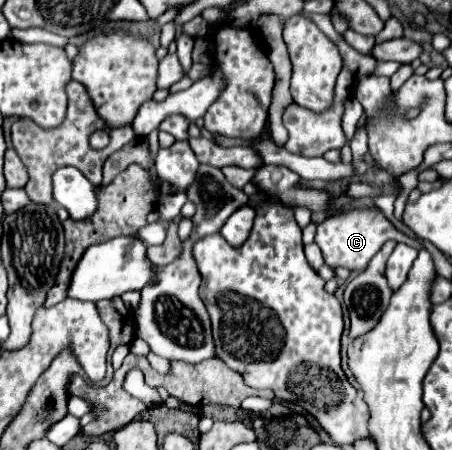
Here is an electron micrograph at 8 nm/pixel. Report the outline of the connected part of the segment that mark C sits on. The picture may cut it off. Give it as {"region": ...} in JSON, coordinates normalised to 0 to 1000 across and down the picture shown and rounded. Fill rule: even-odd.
{"region":[[[783,464],[770,473],[735,478],[717,496],[708,496],[704,513],[699,513],[699,540],[712,553],[721,589],[730,589],[735,598],[765,593],[774,602],[801,602],[858,533],[934,553],[934,544],[925,544],[920,536],[912,536],[907,527],[885,518],[836,464]]]}

